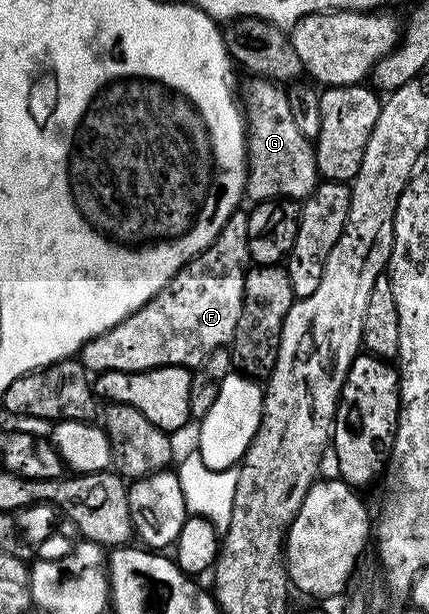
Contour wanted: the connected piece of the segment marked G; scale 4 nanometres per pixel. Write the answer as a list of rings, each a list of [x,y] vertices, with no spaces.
[[[256,75],[248,78],[243,97],[243,116],[247,126],[247,176],[245,197],[250,202],[278,199],[304,199],[319,184],[319,157],[313,154],[315,145],[299,131],[291,116],[288,95],[276,81],[266,81]]]

